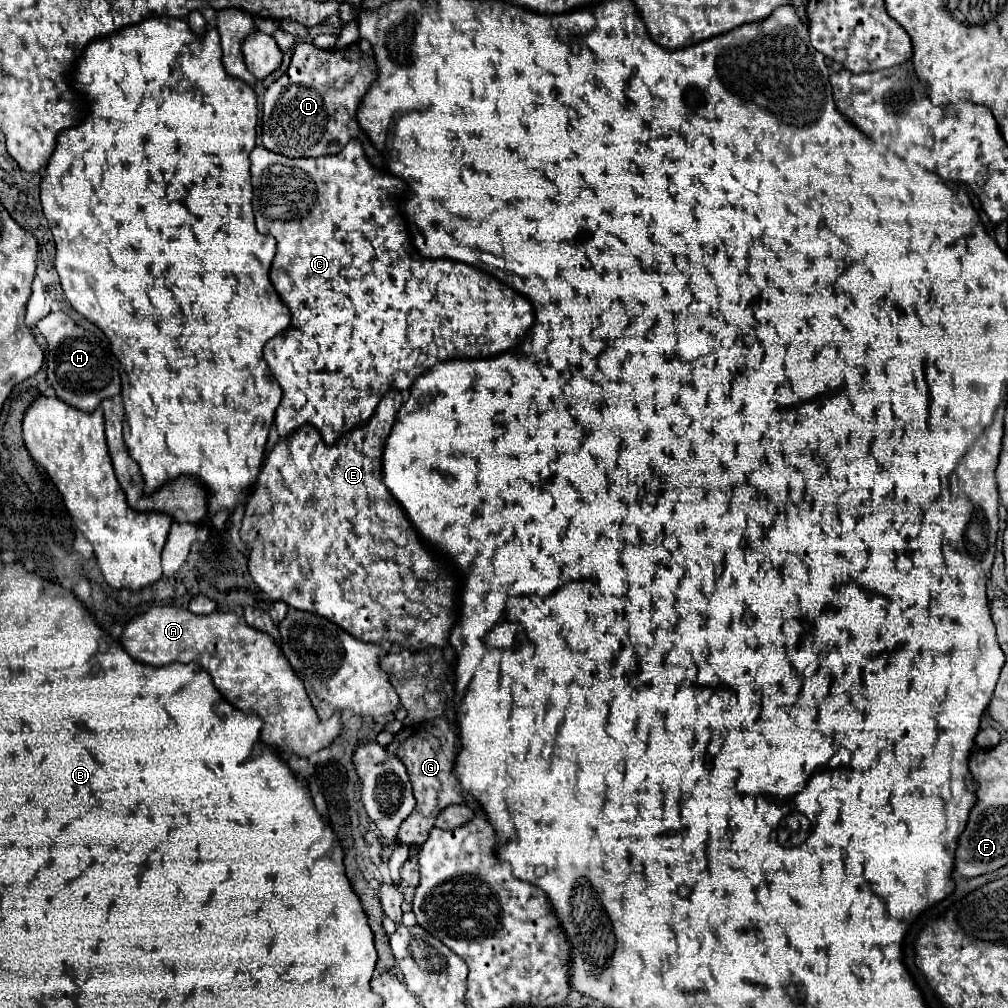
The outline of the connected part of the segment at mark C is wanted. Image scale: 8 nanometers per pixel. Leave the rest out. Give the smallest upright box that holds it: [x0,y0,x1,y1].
[250,139,534,445]

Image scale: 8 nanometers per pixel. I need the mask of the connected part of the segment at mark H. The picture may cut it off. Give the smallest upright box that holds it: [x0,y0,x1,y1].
[38,311,120,413]

